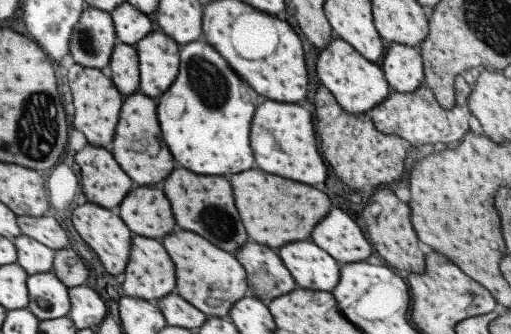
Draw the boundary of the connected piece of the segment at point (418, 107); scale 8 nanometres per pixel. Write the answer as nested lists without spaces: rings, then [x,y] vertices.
[[[461,75],[454,77],[455,101],[450,109],[442,109],[435,100],[432,90],[424,83],[412,92],[396,92],[389,88],[388,96],[372,107],[368,114],[376,130],[384,134],[396,134],[412,145],[418,147],[423,143],[430,143],[434,147],[453,146],[462,140],[468,132],[468,118],[471,115],[466,103],[466,96],[470,94],[470,86]]]

